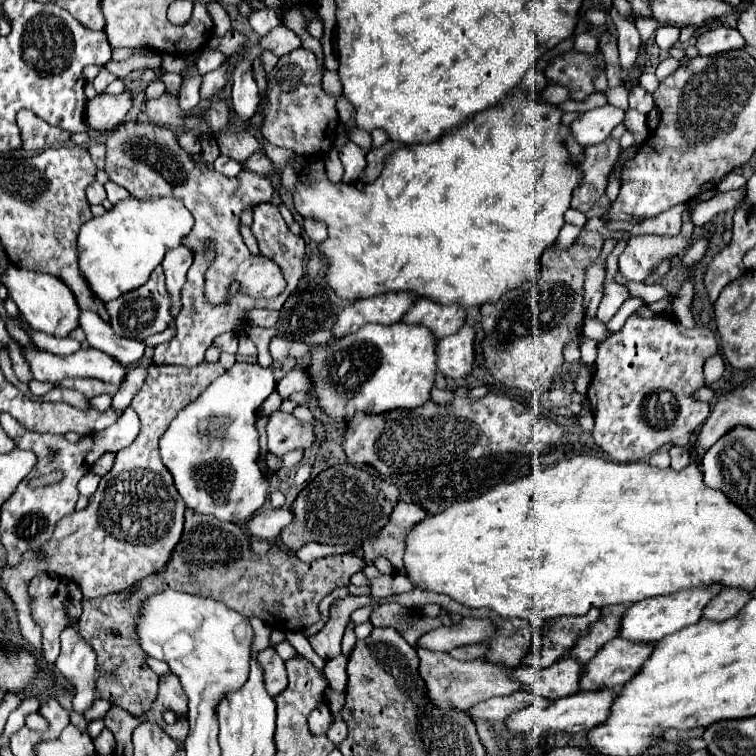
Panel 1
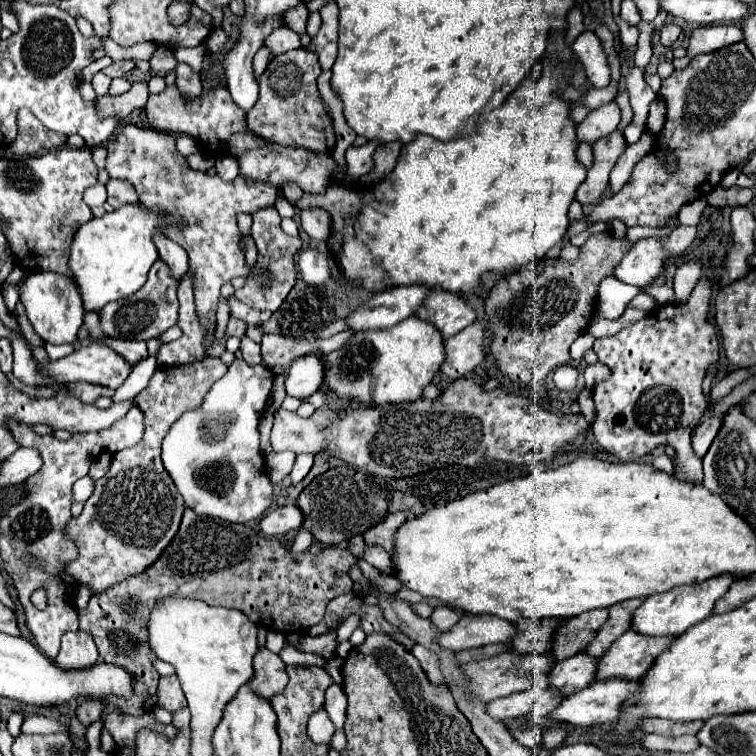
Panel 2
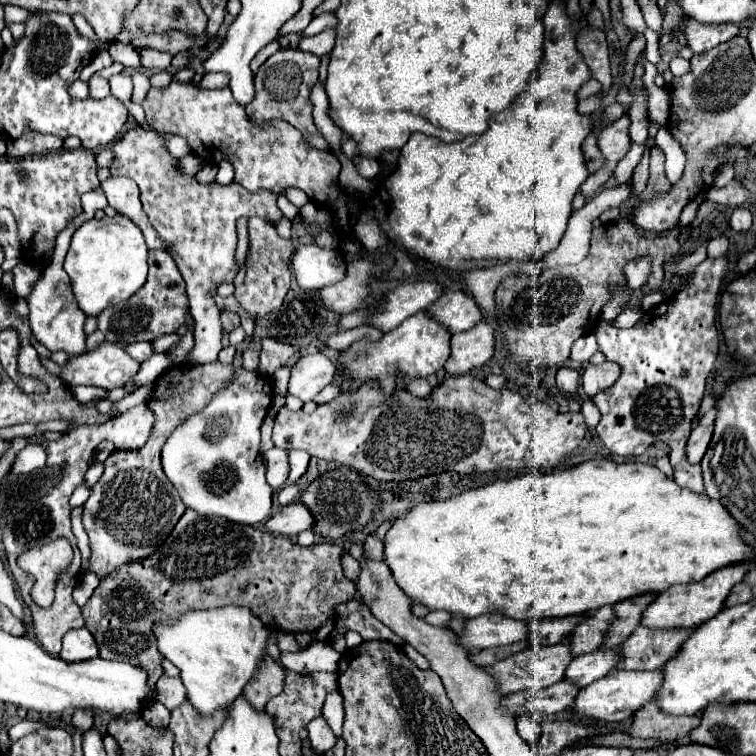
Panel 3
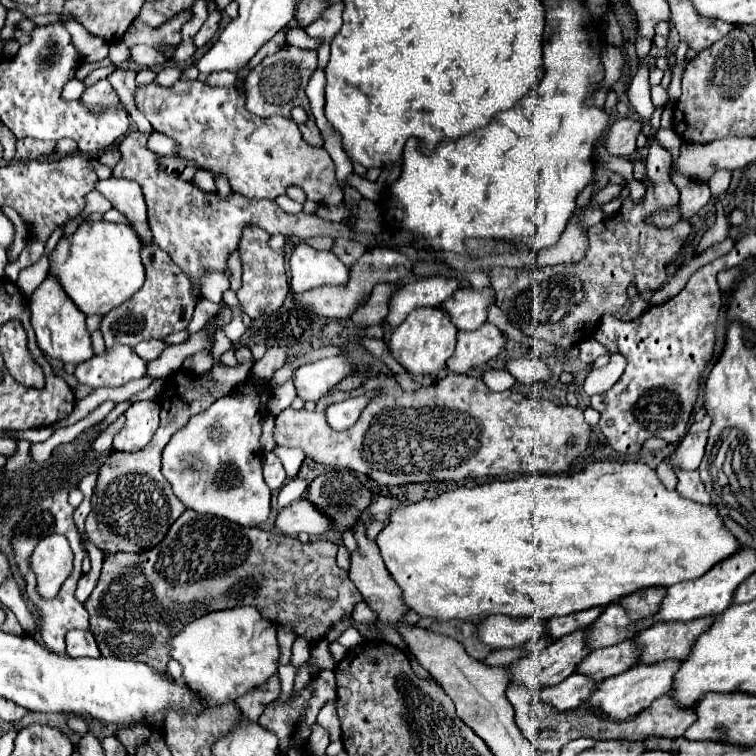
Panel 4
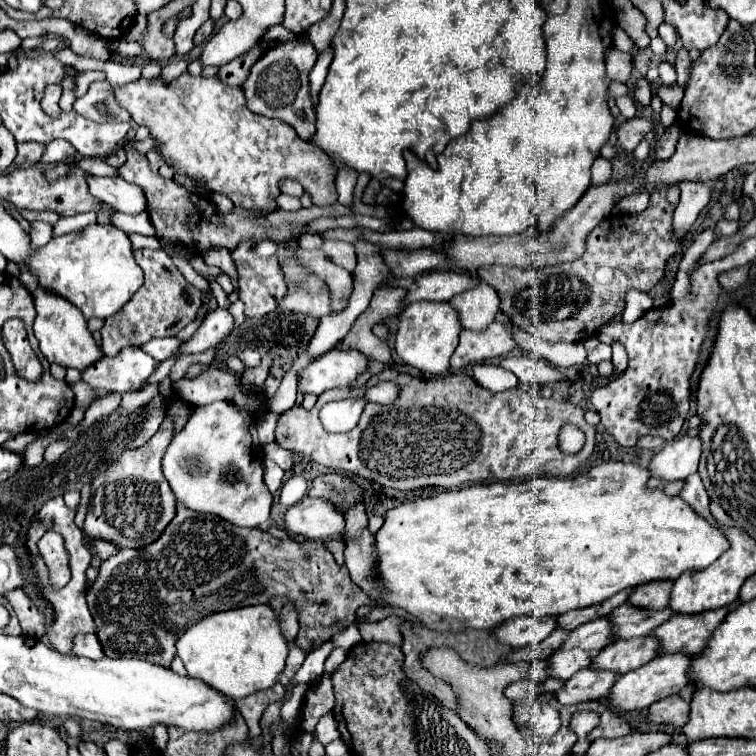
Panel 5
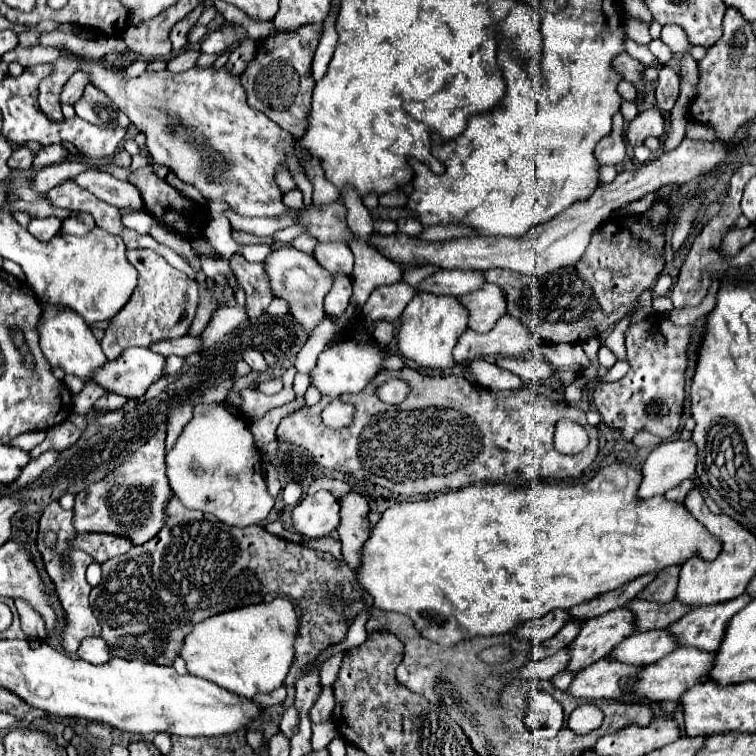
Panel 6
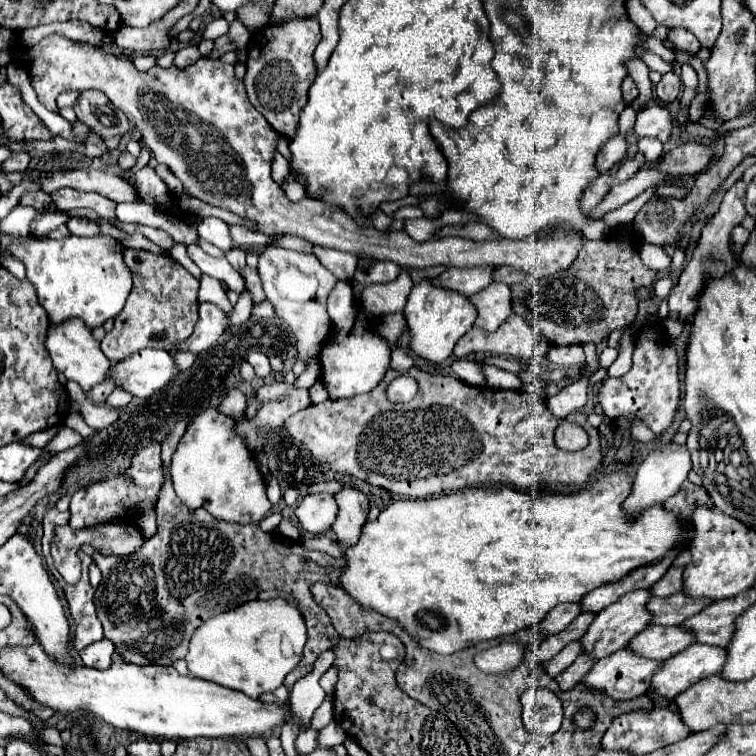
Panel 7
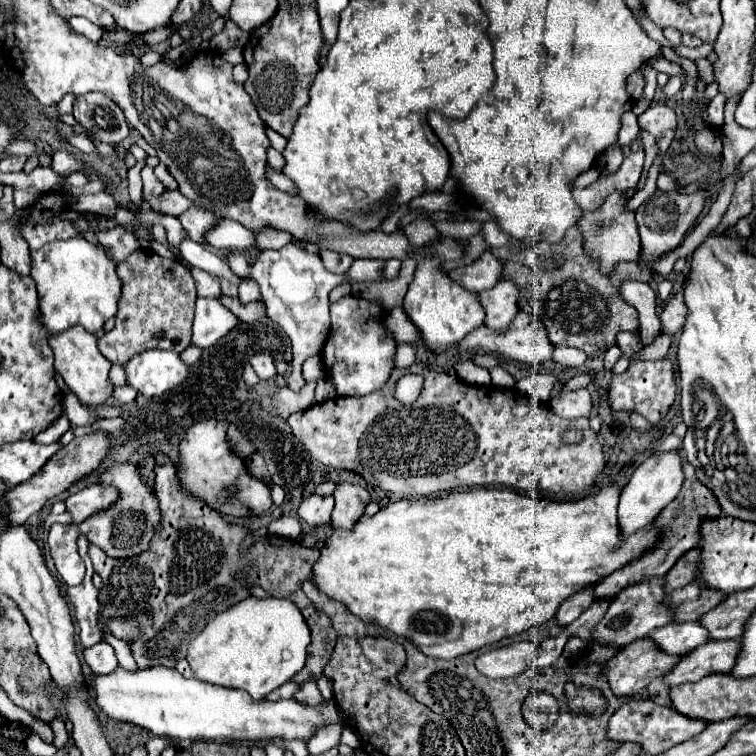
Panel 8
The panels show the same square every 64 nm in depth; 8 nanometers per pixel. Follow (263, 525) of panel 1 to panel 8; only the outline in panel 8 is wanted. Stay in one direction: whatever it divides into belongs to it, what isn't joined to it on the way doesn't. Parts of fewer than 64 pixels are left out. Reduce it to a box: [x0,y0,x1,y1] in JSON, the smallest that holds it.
[298,494,334,526]

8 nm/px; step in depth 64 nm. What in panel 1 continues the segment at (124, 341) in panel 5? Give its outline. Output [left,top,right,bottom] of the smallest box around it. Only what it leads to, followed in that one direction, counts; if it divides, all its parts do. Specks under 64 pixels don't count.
[106,266,172,340]

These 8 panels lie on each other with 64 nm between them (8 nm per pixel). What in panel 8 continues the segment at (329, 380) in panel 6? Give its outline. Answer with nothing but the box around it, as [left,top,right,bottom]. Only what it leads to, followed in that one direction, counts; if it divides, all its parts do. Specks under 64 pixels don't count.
[322,295,396,396]

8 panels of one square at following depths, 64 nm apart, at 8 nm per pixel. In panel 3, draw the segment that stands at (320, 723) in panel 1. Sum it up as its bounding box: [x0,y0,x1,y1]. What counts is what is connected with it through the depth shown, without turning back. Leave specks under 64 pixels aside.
[308,716,336,754]

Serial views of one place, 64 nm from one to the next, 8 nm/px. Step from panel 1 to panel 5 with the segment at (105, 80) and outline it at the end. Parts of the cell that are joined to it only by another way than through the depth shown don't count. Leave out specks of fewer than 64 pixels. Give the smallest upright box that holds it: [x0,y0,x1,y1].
[74,82,130,122]

